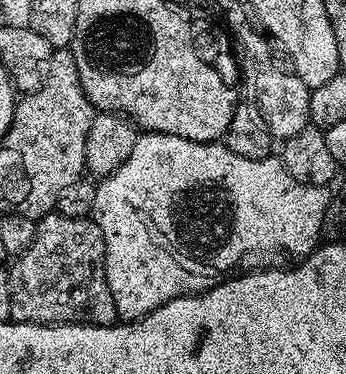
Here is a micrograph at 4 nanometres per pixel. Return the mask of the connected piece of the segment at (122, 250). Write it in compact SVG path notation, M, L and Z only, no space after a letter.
M157 131L141 134L137 138L134 150L130 152L130 157L126 157L126 161L122 161L120 168L113 175L103 176L97 182L94 209L92 210L96 224L99 225L104 234L106 281L110 285L110 297L114 297L114 309L117 316L124 321L141 319L149 315L154 309L166 305L166 301L174 301L183 295L199 295L209 291L211 287L223 283L225 279L243 275L249 271L258 271L270 267L283 269L299 263L301 259L308 258L321 242L320 230L326 227L329 202L330 191L328 187L306 185L302 181L290 177L290 173L279 158L247 159L246 157L238 157L238 153L234 153L220 141L199 143L198 141L183 139L177 135L163 135Z

